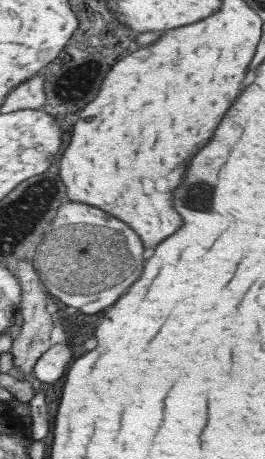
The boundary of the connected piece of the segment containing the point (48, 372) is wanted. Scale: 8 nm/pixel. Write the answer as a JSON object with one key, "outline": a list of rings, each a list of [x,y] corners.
{"outline":[[[67,339],[61,343],[51,345],[47,351],[44,351],[34,363],[32,371],[40,384],[54,383],[65,371],[65,365],[69,363],[71,357],[71,344]]]}

